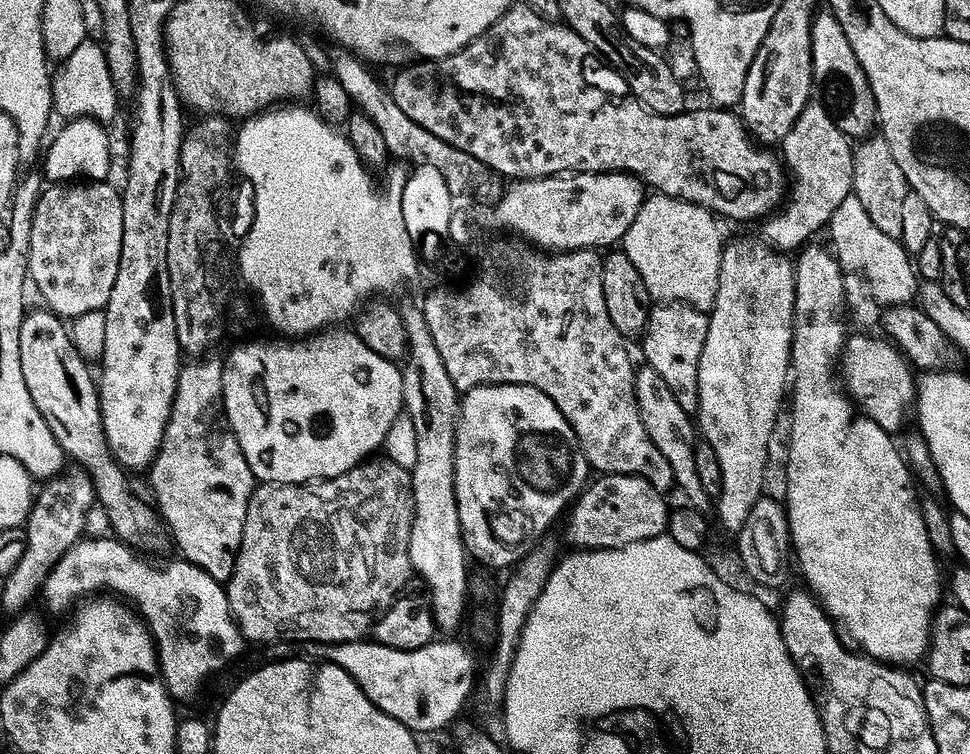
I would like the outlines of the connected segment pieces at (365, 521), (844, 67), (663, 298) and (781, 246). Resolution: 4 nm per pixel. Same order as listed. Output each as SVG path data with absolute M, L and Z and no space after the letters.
M372 458L367 462L359 464L354 470L350 470L346 474L342 474L338 478L334 478L333 480L318 480L309 485L307 485L306 492L308 495L305 498L297 498L294 495L296 492L295 485L292 484L273 484L271 486L264 486L257 491L254 497L254 506L249 508L248 510L248 521L246 522L246 526L244 527L244 544L240 547L240 557L236 559L236 574L234 577L234 585L236 584L236 588L240 592L245 592L248 596L256 596L256 604L260 607L260 612L265 616L265 621L268 622L278 622L279 624L285 624L287 626L302 626L302 628L308 628L308 630L312 630L312 642L315 642L317 645L323 646L326 644L346 644L349 641L356 642L361 639L360 632L356 628L352 628L347 632L344 629L344 620L352 620L355 616L372 616L375 612L381 612L380 614L387 613L389 609L395 605L396 601L401 599L404 587L407 586L408 583L411 582L412 576L414 580L414 569L412 567L412 558L410 556L410 540L412 538L412 527L414 526L414 522L416 521L416 503L414 502L414 486L412 485L412 473L406 467L403 468L400 464L395 464L392 460L376 460L380 458Z
M828 10L812 21L812 71L815 79L828 87L828 96L832 99L830 108L837 117L876 109L874 90L868 81L869 73L858 62L858 54L854 54L852 37L842 30L838 18Z
M675 195L656 196L645 199L640 213L634 218L630 230L622 241L622 251L634 262L634 270L642 278L649 297L656 302L675 302L680 306L691 306L699 312L709 313L718 294L719 270L723 262L726 237L720 229L721 221L707 208L687 204L676 199Z
M809 103L807 110L798 118L794 130L790 130L790 134L784 139L782 160L790 173L786 203L763 221L763 242L781 254L799 253L811 241L808 240L811 236L818 235L823 228L825 231L831 225L838 206L842 206L846 198L854 195L853 141L839 129L833 113L825 105L824 109L816 103Z

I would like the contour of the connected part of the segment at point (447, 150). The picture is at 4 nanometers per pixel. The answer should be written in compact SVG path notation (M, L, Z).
M340 50L332 60L331 71L338 78L338 82L342 82L346 94L350 94L353 105L359 111L365 112L374 122L374 126L378 126L378 130L382 130L382 138L386 138L386 146L393 157L413 160L411 163L416 166L422 164L434 166L434 170L438 170L438 174L442 174L442 178L450 182L484 180L490 176L490 169L482 162L478 162L478 158L442 142L442 138L434 138L430 130L418 126L418 122L414 122L411 118L406 118L406 114L399 109L398 102L394 102L386 84L383 84L371 70L373 71L359 55L348 50Z

